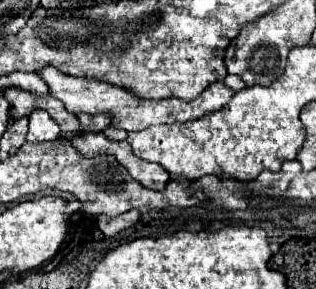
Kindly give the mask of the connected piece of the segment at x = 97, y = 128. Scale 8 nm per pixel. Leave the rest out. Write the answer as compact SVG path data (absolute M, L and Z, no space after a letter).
M77 114L81 128L84 132L103 132L111 122L111 116L109 114Z

